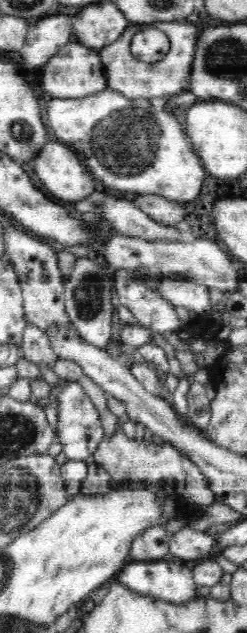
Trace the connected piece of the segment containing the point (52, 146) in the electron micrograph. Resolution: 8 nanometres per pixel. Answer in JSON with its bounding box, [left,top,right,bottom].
[34,136,94,202]

